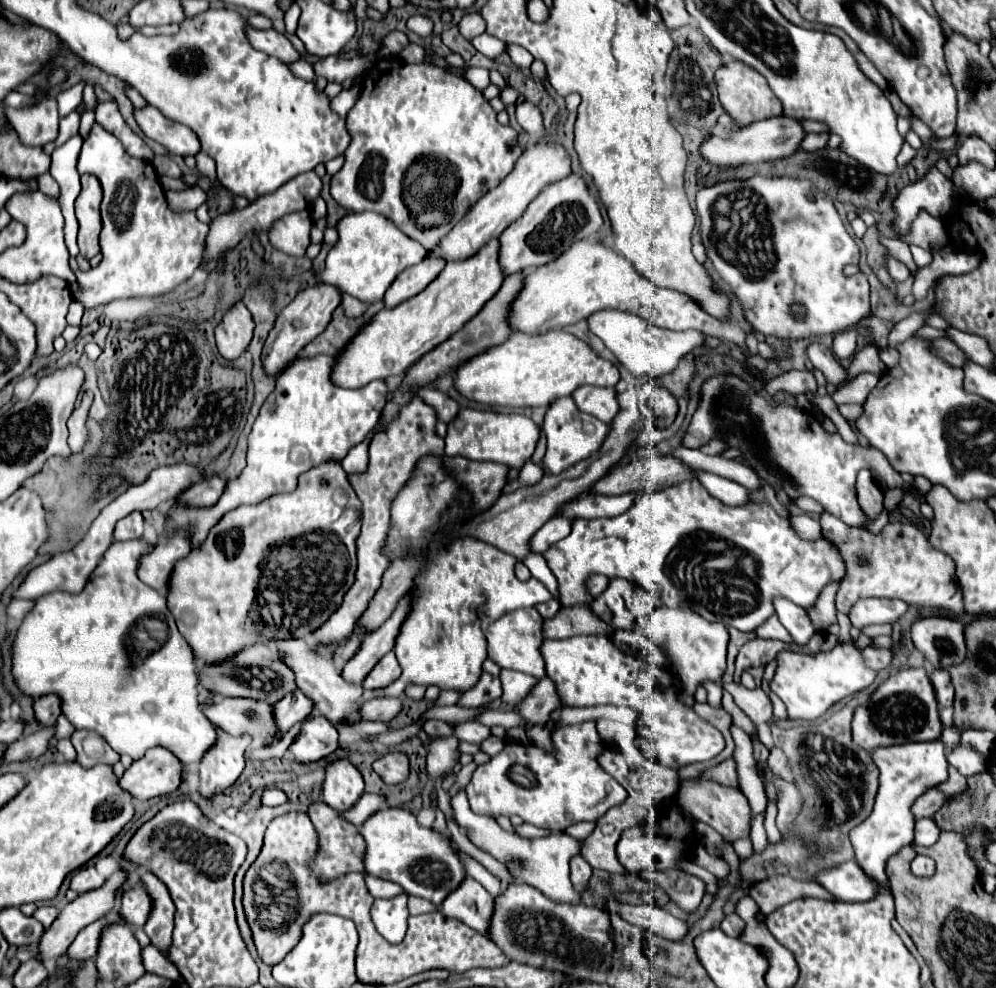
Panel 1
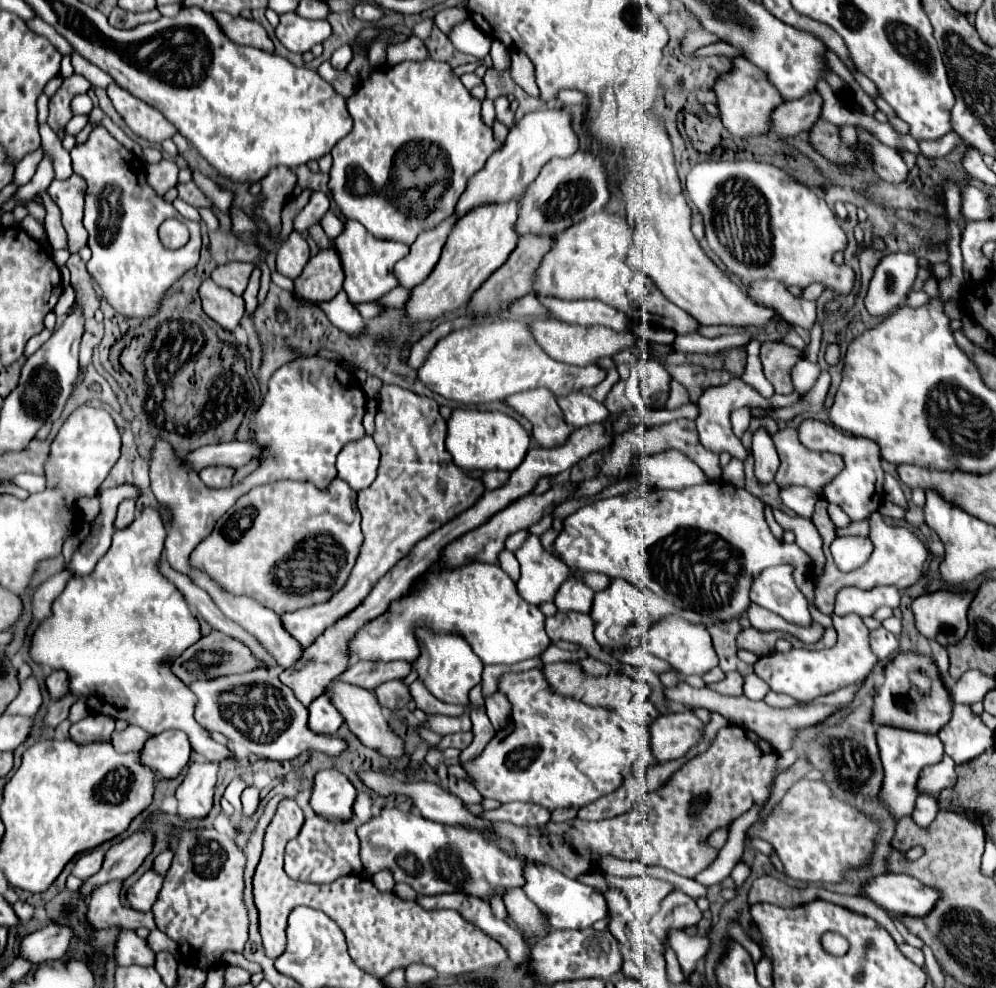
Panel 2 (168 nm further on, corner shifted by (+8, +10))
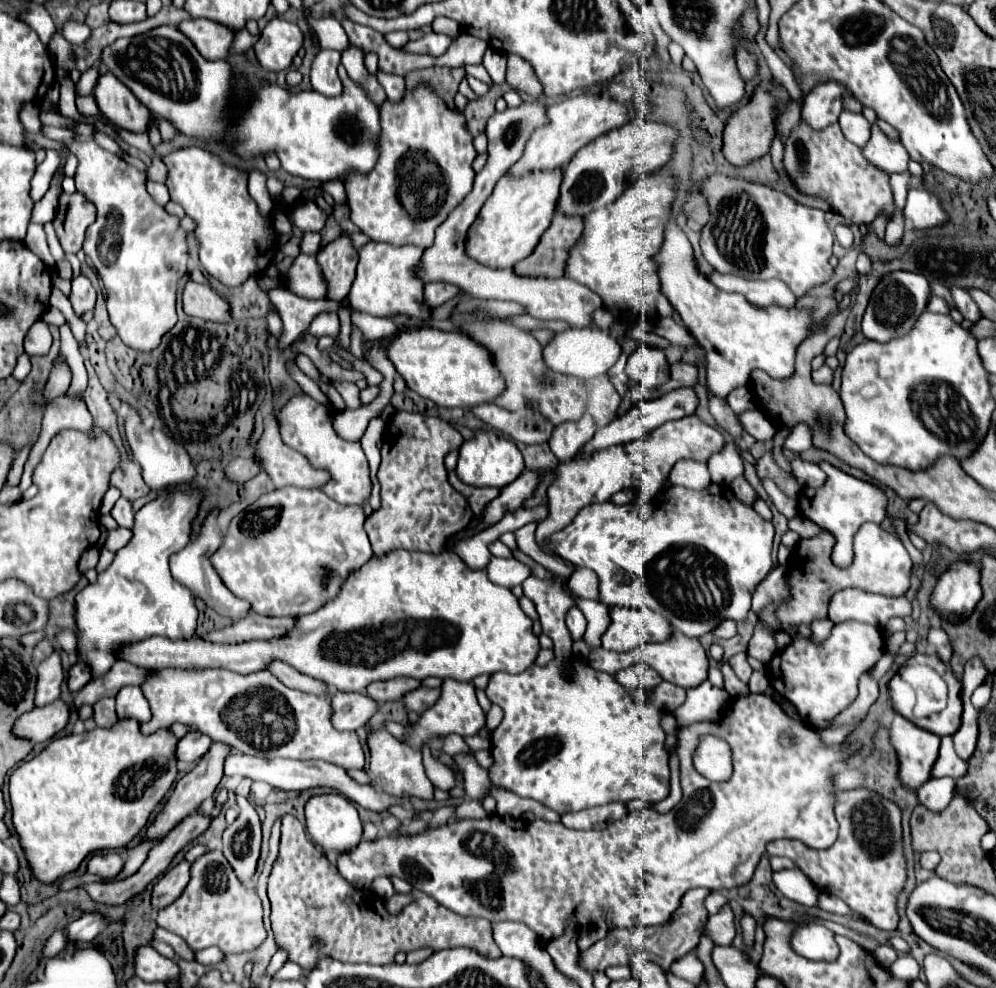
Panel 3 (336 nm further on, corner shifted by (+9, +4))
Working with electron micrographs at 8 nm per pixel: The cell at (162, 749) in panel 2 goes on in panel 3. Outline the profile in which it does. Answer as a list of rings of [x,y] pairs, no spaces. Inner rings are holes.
[[[199,731],[195,733],[187,733],[183,739],[179,739],[177,743],[177,761],[183,761],[183,763],[193,763],[197,761],[199,757],[205,755],[205,751],[209,749],[211,745],[211,739]]]

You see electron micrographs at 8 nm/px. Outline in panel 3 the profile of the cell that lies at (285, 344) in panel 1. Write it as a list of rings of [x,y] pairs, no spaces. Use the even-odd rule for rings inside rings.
[[[341,235],[317,253],[317,263],[323,271],[325,283],[329,285],[327,299],[343,301],[355,279],[357,249],[345,235]]]

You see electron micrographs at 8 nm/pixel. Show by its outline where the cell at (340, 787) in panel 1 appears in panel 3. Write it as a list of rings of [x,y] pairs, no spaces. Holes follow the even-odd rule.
[[[325,793],[325,795],[313,795],[305,805],[305,817],[307,817],[307,833],[315,839],[317,847],[329,851],[349,851],[353,845],[361,841],[361,821],[355,805],[341,797],[339,793]]]

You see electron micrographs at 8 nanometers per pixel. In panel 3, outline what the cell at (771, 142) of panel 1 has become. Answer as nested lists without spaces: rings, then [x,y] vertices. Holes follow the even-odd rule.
[[[835,81],[811,89],[811,93],[805,95],[805,101],[801,103],[801,121],[805,121],[811,129],[825,129],[837,123],[839,113],[843,111],[843,91],[845,85],[837,85]]]

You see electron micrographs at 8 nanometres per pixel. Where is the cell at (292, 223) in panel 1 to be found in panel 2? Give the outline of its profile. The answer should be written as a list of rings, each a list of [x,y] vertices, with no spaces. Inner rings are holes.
[[[292,231],[288,241],[278,245],[276,271],[286,275],[286,277],[290,277],[290,279],[296,279],[302,273],[302,269],[306,267],[308,259],[310,259],[308,243],[302,239],[300,233]]]

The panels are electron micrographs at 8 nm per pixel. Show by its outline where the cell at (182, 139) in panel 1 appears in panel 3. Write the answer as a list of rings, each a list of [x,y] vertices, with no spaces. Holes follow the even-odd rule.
[[[111,73],[99,75],[95,85],[95,101],[99,111],[119,129],[131,133],[147,133],[151,127],[151,113],[129,89]]]

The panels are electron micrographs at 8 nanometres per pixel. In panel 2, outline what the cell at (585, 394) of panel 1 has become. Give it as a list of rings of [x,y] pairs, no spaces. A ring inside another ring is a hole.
[[[574,391],[566,397],[558,397],[558,405],[564,413],[564,421],[574,429],[592,423],[602,423],[610,415],[602,403],[598,403],[596,399],[592,399],[582,391]]]

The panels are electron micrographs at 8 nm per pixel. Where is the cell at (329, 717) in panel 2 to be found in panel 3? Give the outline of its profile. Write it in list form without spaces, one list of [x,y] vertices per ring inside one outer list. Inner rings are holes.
[[[337,691],[331,697],[333,727],[337,731],[355,731],[369,723],[375,713],[375,701],[363,693]]]

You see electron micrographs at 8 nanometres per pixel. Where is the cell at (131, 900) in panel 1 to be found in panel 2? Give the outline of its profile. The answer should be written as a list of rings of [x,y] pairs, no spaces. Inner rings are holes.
[[[146,871],[128,891],[130,907],[134,907],[138,911],[150,911],[162,889],[162,883],[164,883],[164,875],[160,875],[156,871]]]

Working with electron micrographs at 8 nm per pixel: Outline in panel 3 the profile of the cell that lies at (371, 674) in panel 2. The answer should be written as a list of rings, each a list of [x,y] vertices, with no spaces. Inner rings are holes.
[[[395,677],[389,681],[375,681],[373,685],[369,685],[365,689],[365,695],[373,697],[375,701],[397,701],[401,699],[405,693],[417,689],[421,683],[417,679],[409,679],[409,677]]]

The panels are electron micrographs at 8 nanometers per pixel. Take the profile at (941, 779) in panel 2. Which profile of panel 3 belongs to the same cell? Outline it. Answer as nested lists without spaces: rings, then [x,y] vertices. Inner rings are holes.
[[[941,737],[941,749],[939,749],[939,757],[931,769],[931,777],[959,779],[965,773],[967,773],[967,763],[957,757],[951,737]]]

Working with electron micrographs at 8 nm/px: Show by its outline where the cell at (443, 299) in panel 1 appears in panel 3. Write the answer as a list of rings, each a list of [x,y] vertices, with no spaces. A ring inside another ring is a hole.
[[[559,169],[553,173],[529,173],[521,179],[501,177],[493,193],[481,207],[477,219],[469,227],[465,253],[481,265],[493,265],[493,269],[509,269],[517,261],[525,259],[537,245],[541,233],[549,227],[551,215],[555,211],[557,191],[561,185]]]

